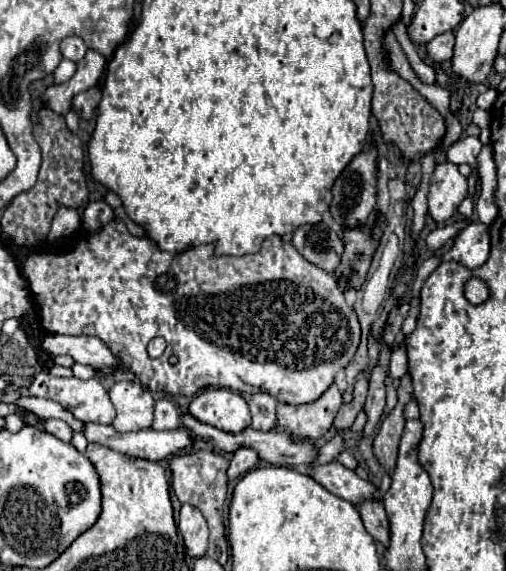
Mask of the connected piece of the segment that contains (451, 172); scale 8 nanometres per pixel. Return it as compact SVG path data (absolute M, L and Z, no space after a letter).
M439 163L431 175L429 183L429 215L443 223L447 221L459 207L459 203L467 197L467 179L459 173L455 163Z

